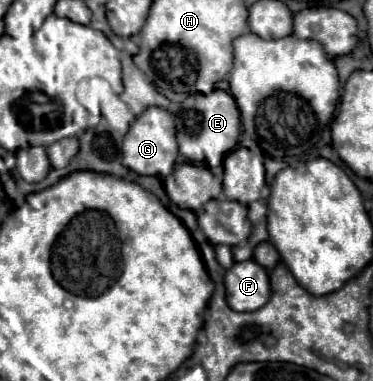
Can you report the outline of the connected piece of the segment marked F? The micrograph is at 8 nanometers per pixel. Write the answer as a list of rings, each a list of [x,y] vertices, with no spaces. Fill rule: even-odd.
[[[253,259],[235,263],[225,273],[227,303],[233,311],[255,311],[261,309],[271,295],[269,275]]]

